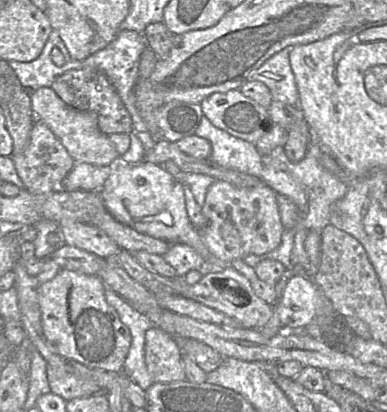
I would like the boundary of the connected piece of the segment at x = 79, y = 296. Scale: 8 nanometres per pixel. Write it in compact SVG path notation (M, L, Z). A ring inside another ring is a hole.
M61 269L57 275L38 288L41 323L46 340L63 357L89 368L109 372L121 372L129 352L132 337L128 327L122 323L116 310L105 298L106 285L98 276Z

